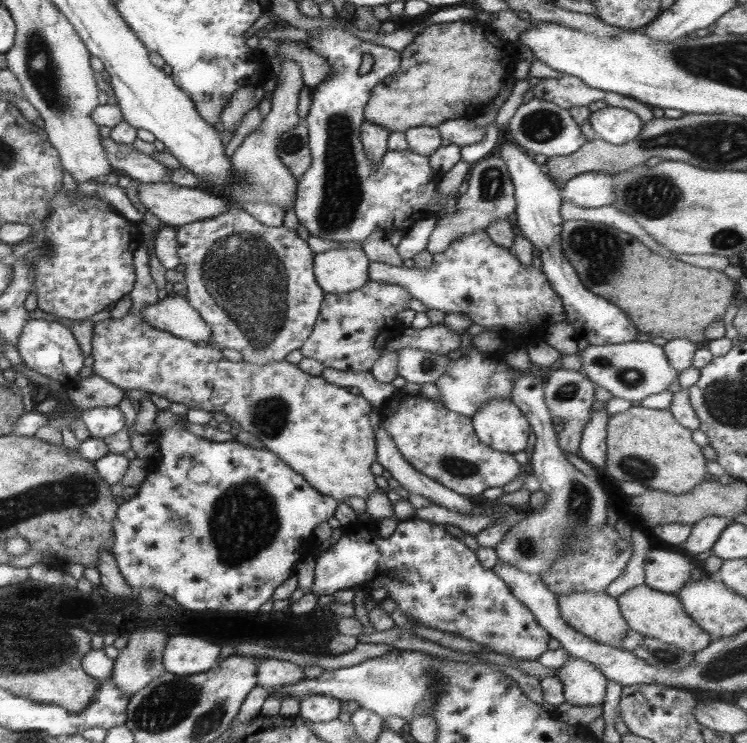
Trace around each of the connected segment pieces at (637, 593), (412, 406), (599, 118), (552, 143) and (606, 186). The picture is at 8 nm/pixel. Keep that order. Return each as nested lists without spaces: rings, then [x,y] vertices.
[[[640,584],[625,590],[623,594],[616,598],[616,601],[621,616],[625,619],[629,628],[643,636],[672,644],[685,652],[689,652],[689,654],[695,654],[703,650],[711,641],[710,636],[703,632],[701,627],[697,626],[684,612],[679,599],[675,595],[665,594]]]
[[[397,389],[392,396],[379,407],[379,417],[385,432],[392,438],[396,450],[407,464],[421,472],[431,480],[446,486],[449,490],[463,496],[477,496],[485,489],[502,487],[513,480],[519,472],[519,465],[513,456],[491,450],[486,444],[479,442],[474,433],[469,417],[452,413],[442,403],[431,401],[421,393],[405,393]]]
[[[611,106],[590,112],[588,121],[595,137],[611,145],[622,145],[633,140],[643,124],[630,110]]]
[[[532,97],[527,102],[521,103],[506,126],[509,138],[521,150],[543,154],[547,159],[574,153],[585,142],[580,126],[572,121],[566,110],[552,102],[540,101],[538,98]]]
[[[601,171],[579,174],[564,183],[560,196],[579,208],[601,209],[613,203],[613,178]]]

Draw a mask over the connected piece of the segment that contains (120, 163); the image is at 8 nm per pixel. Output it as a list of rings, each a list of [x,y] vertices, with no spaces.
[[[100,137],[100,141],[103,145],[107,162],[113,168],[122,170],[130,179],[139,180],[140,184],[169,183],[170,170],[157,160],[149,157],[146,153],[139,152],[132,144],[119,144],[110,138],[104,137]]]

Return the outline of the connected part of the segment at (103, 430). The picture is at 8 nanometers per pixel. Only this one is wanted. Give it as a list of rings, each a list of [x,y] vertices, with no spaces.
[[[97,407],[85,409],[80,414],[90,438],[105,438],[119,432],[123,425],[123,413],[117,407]]]

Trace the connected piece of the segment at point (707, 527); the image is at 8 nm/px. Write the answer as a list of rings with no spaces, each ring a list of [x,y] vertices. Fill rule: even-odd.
[[[717,516],[705,517],[692,524],[690,533],[683,544],[678,544],[678,552],[683,552],[690,557],[711,550],[719,533],[731,523],[729,518]]]

